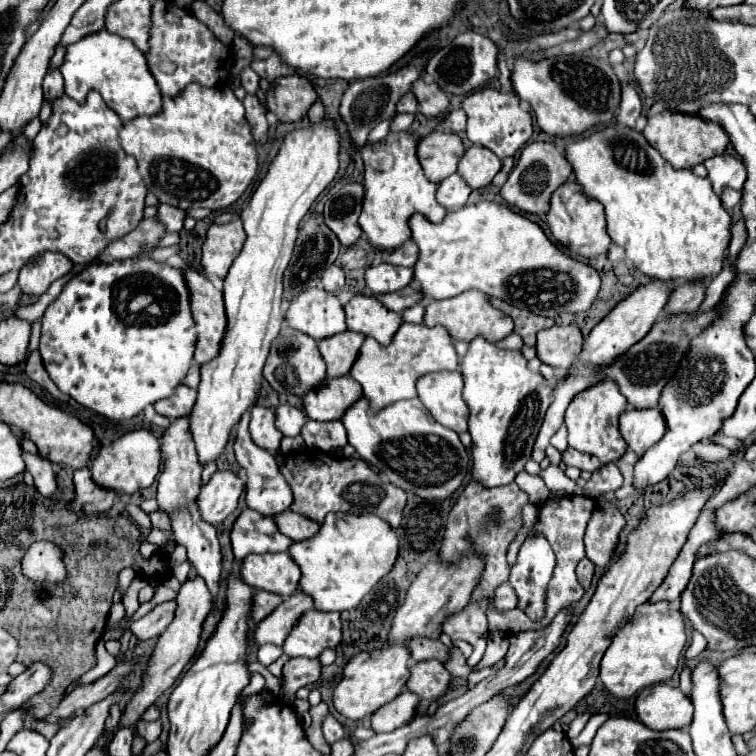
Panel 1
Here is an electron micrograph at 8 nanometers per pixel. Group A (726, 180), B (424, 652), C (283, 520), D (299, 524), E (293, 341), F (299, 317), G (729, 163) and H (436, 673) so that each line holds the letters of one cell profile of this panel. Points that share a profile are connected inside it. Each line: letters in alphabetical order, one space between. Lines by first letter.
A G
B
C D
E
F
H

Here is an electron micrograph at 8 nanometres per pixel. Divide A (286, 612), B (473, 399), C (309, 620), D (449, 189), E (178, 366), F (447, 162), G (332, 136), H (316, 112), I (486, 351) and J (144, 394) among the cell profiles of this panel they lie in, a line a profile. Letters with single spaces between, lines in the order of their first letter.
A
B I
C
D
E J
F
G
H

